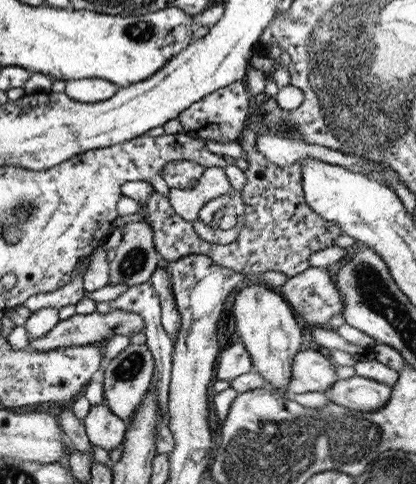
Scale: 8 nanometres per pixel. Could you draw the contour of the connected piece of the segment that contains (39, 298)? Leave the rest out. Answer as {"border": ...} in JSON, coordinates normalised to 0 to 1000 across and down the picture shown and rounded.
{"border":[[[195,564],[180,568],[161,587],[127,603],[67,612],[48,632],[82,643],[113,634],[139,638],[151,636],[151,632],[178,630],[188,620],[207,612],[207,603],[197,593],[195,572]]]}

